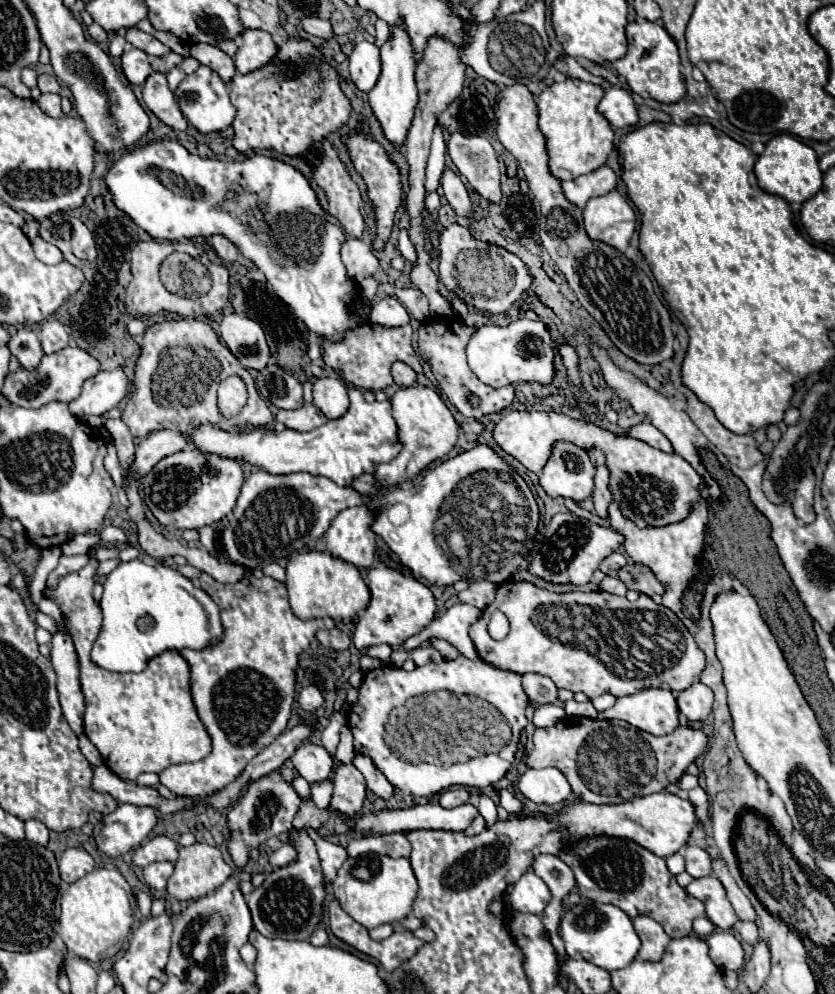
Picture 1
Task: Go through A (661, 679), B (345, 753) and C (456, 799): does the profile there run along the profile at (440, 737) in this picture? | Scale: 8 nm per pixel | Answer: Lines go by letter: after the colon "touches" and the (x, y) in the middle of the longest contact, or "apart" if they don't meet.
A: touches (499, 667)
B: touches (352, 737)
C: touches (451, 787)

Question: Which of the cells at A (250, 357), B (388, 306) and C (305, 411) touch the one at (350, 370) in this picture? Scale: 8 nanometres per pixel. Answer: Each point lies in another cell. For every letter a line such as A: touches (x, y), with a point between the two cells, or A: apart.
A: apart
B: touches (390, 326)
C: apart

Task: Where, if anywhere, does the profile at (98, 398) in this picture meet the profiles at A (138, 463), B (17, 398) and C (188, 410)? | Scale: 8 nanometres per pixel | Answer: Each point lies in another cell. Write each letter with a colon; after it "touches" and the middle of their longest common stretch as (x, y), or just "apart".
A: apart
B: touches (82, 386)
C: touches (127, 393)

